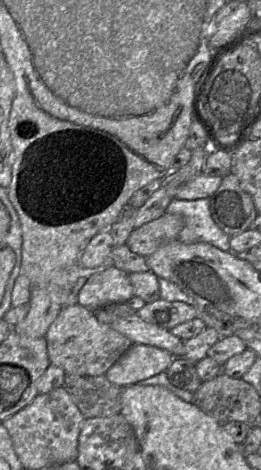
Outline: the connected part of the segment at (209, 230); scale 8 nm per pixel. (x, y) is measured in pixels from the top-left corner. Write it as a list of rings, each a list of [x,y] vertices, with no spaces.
[[[174,198],[167,213],[180,215],[184,227],[178,239],[187,244],[208,243],[222,251],[230,251],[230,238],[214,222],[210,212],[210,199],[179,200]]]

